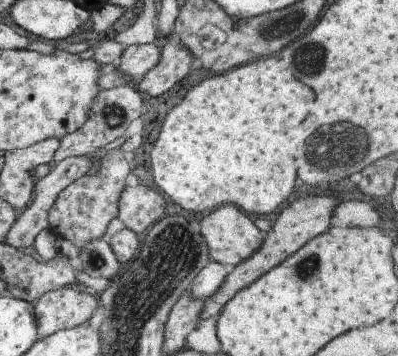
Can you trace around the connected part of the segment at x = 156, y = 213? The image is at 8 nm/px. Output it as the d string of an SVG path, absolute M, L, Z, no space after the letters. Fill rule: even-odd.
M134 185L134 187L124 187L118 196L116 218L122 221L124 228L132 230L132 233L148 233L148 228L166 214L164 212L166 201L160 195L158 189ZM124 205L130 205L124 213Z

